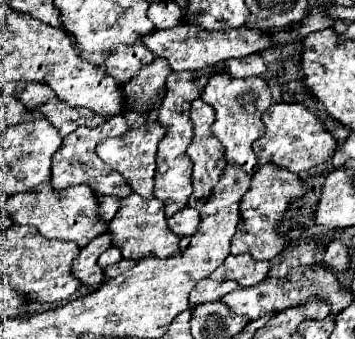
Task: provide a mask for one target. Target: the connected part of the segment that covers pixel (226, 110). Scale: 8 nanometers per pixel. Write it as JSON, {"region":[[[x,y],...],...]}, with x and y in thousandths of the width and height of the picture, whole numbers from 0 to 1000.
{"region":[[[645,218],[628,224],[594,224],[572,283],[572,301],[589,301],[606,324],[606,360],[600,360],[600,401],[628,425],[634,437],[634,472],[639,484],[656,484],[679,501],[696,501],[696,513],[713,513],[730,496],[724,460],[707,442],[707,425],[746,395],[746,372],[735,360],[735,336],[758,319],[763,307],[763,277],[758,254],[741,230],[713,224],[713,230],[645,230]]]}

